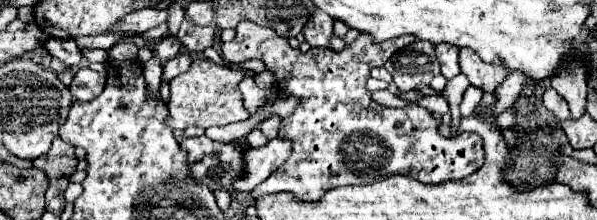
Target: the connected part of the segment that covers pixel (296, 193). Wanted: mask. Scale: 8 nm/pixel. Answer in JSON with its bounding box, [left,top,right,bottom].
[221,21,485,201]

